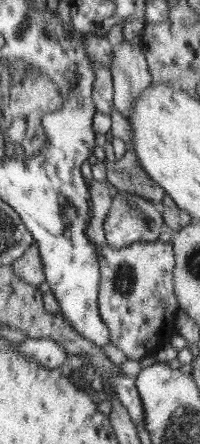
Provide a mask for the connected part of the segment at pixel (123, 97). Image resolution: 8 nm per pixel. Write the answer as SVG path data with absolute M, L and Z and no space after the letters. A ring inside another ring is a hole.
M125 39L112 47L109 72L114 86L113 106L130 120L132 105L151 82L147 60L140 45Z

